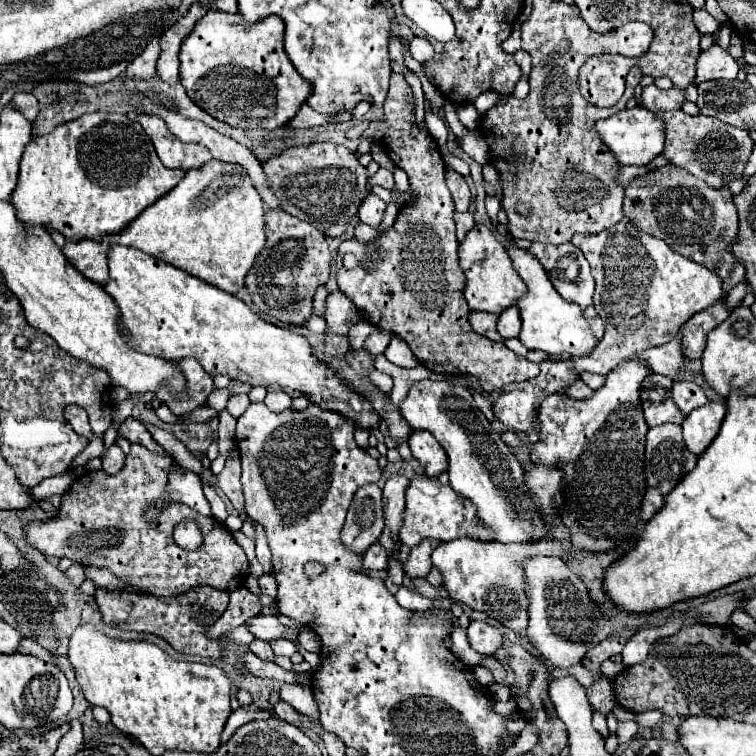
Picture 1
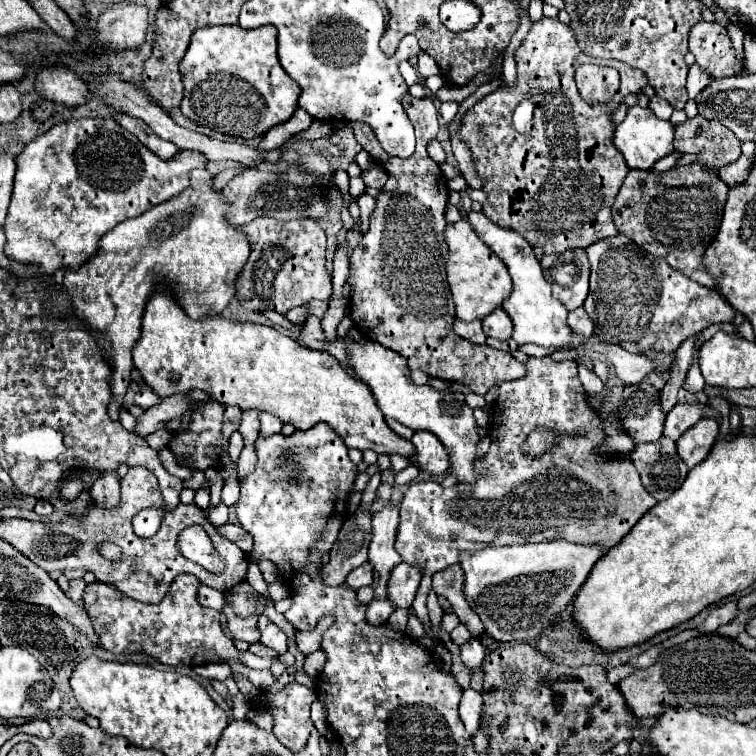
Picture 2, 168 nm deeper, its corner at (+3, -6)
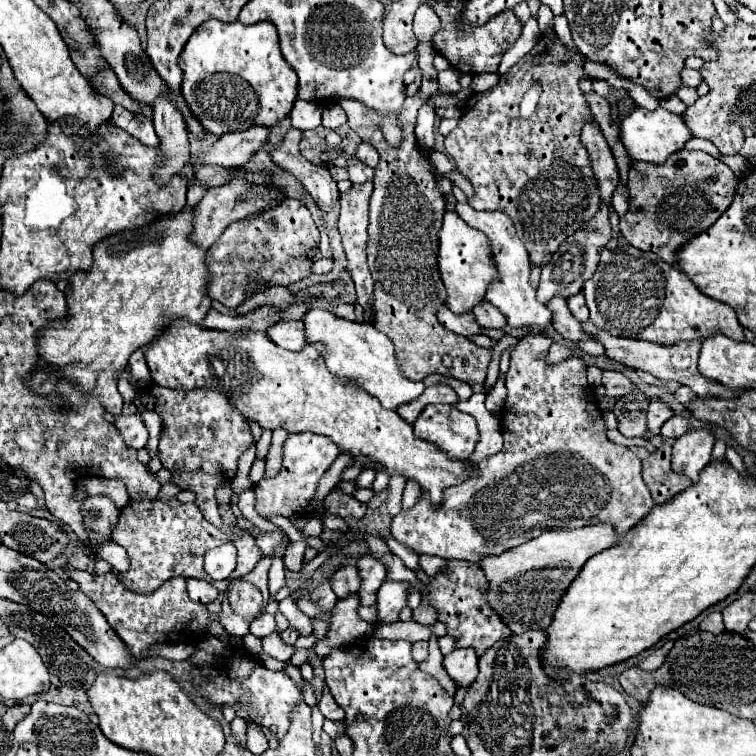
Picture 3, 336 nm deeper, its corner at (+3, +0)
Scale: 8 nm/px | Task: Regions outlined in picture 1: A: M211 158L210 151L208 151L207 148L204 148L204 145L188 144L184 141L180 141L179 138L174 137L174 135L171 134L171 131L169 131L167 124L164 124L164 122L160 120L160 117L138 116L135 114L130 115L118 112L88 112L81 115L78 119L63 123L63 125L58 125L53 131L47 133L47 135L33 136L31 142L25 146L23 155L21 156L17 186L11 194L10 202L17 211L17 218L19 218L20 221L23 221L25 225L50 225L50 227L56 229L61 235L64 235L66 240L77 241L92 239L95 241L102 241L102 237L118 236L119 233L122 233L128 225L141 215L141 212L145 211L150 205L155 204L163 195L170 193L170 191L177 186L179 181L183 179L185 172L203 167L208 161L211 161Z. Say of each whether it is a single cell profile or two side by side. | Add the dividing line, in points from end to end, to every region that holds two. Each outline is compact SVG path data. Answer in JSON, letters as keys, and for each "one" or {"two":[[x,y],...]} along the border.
{"A":{"two":[[132,115],[150,139],[158,158],[167,167],[181,169],[184,172]]}}

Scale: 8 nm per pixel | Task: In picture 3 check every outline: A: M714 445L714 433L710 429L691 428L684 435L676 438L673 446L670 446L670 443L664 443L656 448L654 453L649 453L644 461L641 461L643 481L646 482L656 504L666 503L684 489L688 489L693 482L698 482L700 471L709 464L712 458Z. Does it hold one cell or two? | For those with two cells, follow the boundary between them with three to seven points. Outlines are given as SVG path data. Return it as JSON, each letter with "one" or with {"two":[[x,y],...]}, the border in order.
{"A":{"two":[[672,446],[670,451],[671,466],[677,472],[686,475],[692,482]]}}

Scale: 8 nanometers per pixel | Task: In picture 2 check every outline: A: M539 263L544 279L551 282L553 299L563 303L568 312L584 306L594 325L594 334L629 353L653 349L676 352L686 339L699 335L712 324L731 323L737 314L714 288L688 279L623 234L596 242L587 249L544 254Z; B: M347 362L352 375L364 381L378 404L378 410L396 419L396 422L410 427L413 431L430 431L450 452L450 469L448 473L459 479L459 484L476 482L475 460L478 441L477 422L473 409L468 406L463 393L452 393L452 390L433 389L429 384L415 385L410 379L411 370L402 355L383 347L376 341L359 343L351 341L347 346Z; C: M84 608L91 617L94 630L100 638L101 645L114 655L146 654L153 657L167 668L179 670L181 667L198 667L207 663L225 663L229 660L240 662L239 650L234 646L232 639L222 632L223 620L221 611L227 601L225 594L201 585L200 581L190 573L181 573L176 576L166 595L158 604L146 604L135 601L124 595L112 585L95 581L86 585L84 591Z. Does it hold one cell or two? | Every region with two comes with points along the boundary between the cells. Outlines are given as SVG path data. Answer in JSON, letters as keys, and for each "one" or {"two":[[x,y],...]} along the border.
{"A":{"two":[[585,249],[590,271],[588,291],[582,303],[583,305]]},"B":"one","C":{"two":[[200,584],[196,593],[197,600],[204,606],[214,608],[220,612]]}}

